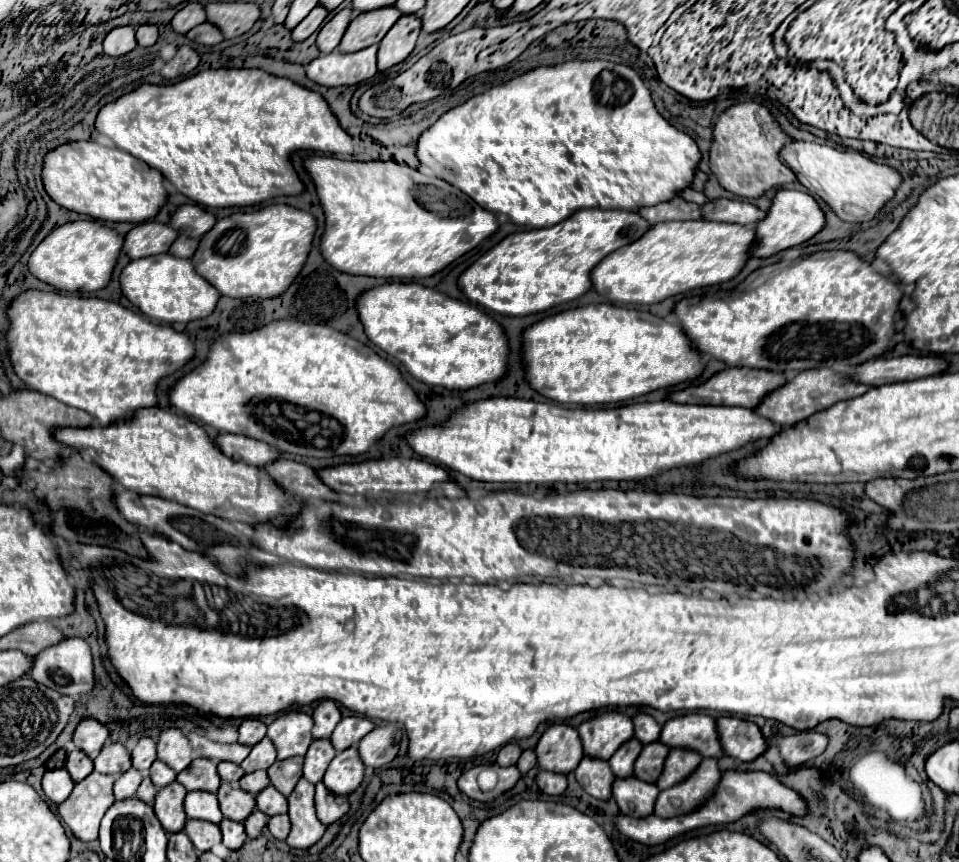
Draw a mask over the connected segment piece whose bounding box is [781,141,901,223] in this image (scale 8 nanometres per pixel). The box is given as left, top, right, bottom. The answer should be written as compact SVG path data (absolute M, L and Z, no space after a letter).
M791 141L781 149L781 161L795 173L797 181L827 203L839 219L851 223L871 221L875 213L895 195L901 175L887 165L875 163L863 153L837 151L827 145Z

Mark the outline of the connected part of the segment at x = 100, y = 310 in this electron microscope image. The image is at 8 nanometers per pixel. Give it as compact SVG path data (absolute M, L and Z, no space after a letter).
M39 289L21 291L7 305L5 317L5 349L17 377L31 389L51 395L69 407L87 411L99 425L109 425L123 417L129 419L135 409L157 405L157 381L177 371L193 355L193 345L185 335L171 327L153 325L139 313L97 297L61 295Z

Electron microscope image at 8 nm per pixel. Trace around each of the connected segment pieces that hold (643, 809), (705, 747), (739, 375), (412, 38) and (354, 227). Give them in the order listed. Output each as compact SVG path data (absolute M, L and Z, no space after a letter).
M617 777L613 783L613 797L623 813L633 817L645 817L653 813L653 801L657 799L657 785L641 781L637 777Z
M689 713L669 719L659 735L659 741L669 747L693 747L701 749L703 757L721 757L721 745L717 739L715 719L701 715L701 713Z
M727 367L723 371L717 371L713 377L709 377L703 383L689 385L685 389L669 393L667 399L673 399L677 403L697 403L697 405L739 405L739 407L755 407L765 393L771 389L777 389L777 385L785 383L785 375L775 375L771 371L763 369L747 369L747 367Z
M417 13L403 15L379 43L377 67L381 71L385 71L385 69L401 63L413 51L417 39L421 35L421 27L423 27L421 15L417 15Z
M309 155L303 159L303 167L315 185L325 215L319 251L329 265L343 273L405 279L429 277L497 231L495 215L475 205L471 197L453 189L447 181L423 175L395 161L347 161L327 155Z

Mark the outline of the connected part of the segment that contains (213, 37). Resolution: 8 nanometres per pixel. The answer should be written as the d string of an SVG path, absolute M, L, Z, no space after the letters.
M209 21L193 27L189 33L187 33L187 39L195 41L195 43L201 43L201 45L217 45L223 41L223 33L217 25L209 25Z

